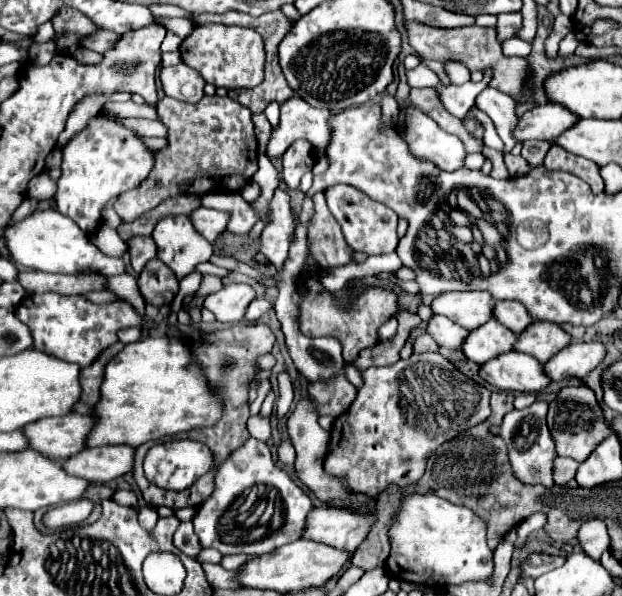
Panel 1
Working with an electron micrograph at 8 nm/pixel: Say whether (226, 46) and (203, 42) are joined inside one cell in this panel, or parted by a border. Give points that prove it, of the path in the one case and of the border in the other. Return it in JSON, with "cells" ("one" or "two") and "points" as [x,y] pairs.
{"cells":"one","points":[[214,41],[204,46]]}

